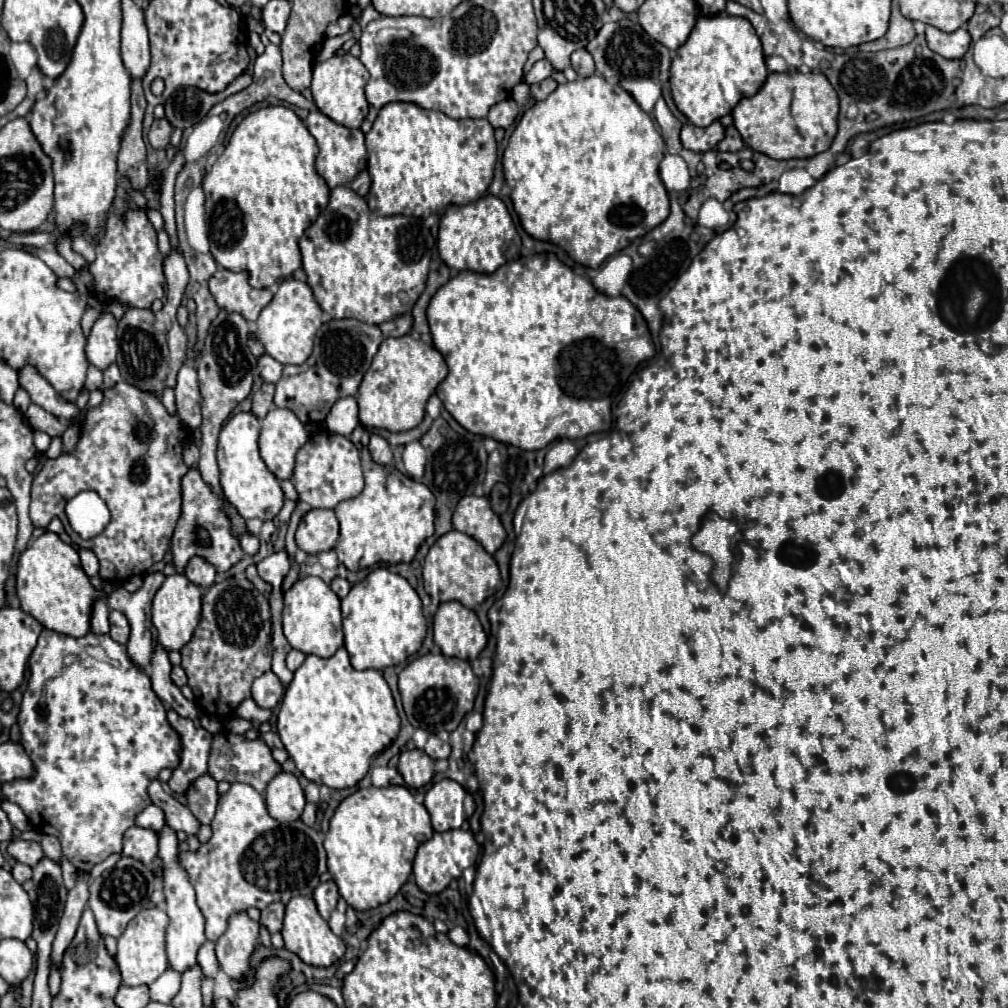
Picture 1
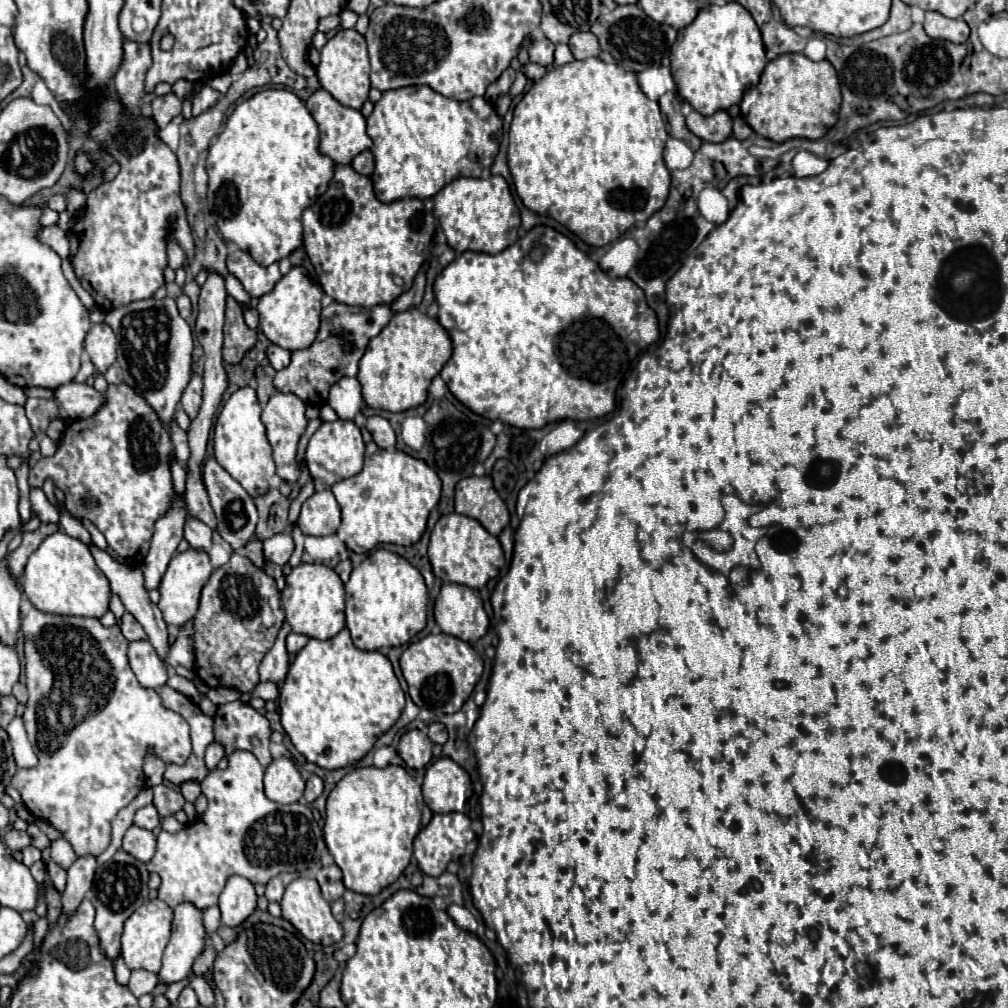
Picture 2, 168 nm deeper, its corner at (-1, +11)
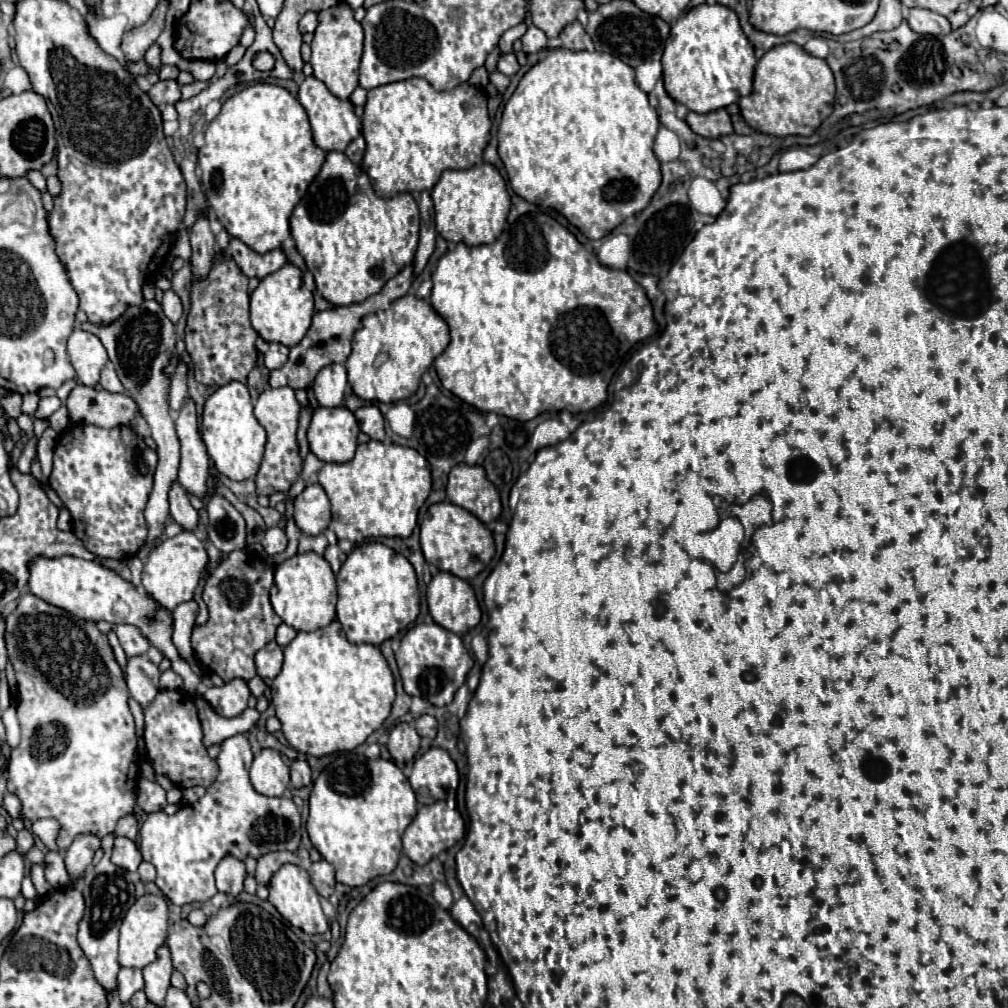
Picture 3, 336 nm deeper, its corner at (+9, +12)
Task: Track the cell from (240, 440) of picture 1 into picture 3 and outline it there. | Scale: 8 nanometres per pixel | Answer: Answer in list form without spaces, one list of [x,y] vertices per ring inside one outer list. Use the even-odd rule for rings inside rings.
[[[229,382],[207,398],[203,408],[201,436],[207,446],[207,454],[211,456],[219,474],[227,476],[229,480],[241,482],[253,478],[259,472],[265,448],[265,428],[253,414],[253,402],[245,384]]]

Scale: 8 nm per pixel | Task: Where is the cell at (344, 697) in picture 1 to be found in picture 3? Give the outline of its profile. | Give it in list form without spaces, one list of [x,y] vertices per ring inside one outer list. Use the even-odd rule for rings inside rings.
[[[335,620],[315,632],[299,632],[295,640],[283,648],[283,654],[283,670],[271,682],[271,702],[281,722],[281,732],[297,752],[321,758],[333,752],[353,750],[363,744],[369,734],[381,728],[391,712],[395,688],[393,674],[377,646],[351,644],[343,634],[341,624]]]

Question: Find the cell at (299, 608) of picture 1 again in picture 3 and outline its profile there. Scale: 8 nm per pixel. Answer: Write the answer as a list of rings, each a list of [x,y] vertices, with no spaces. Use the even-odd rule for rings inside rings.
[[[313,552],[295,554],[275,568],[275,584],[271,588],[271,604],[277,616],[297,632],[315,632],[335,620],[337,588],[335,574],[323,556]]]

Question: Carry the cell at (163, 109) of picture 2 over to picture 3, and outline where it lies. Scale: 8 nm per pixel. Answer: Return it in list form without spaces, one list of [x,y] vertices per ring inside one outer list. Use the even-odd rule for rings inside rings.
[[[165,80],[165,82],[157,82],[149,92],[149,98],[155,106],[161,106],[161,104],[175,104],[179,102],[181,98],[181,90],[177,86],[175,80]]]

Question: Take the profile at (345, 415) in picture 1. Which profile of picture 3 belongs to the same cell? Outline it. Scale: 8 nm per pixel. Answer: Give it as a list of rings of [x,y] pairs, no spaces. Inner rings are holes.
[[[333,364],[321,370],[313,382],[313,394],[325,408],[339,408],[345,402],[347,370],[343,364]]]

